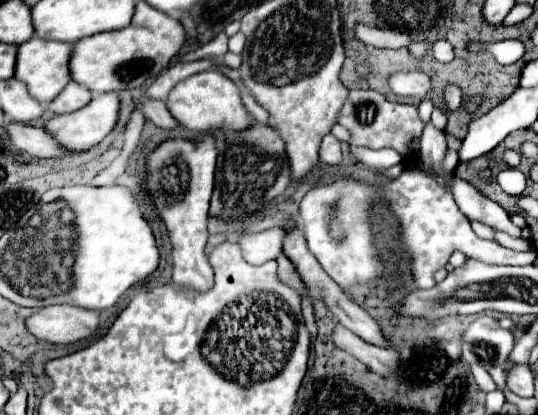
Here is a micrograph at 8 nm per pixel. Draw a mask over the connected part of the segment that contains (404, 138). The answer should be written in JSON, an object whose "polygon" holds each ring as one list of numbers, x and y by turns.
{"polygon":[[354,89,348,93,346,103,338,113,338,123,350,133,350,147,368,147,368,149,384,149,392,147,402,155,402,161,420,161,420,135,424,121,418,115,416,105,402,105,388,101,382,93]]}

